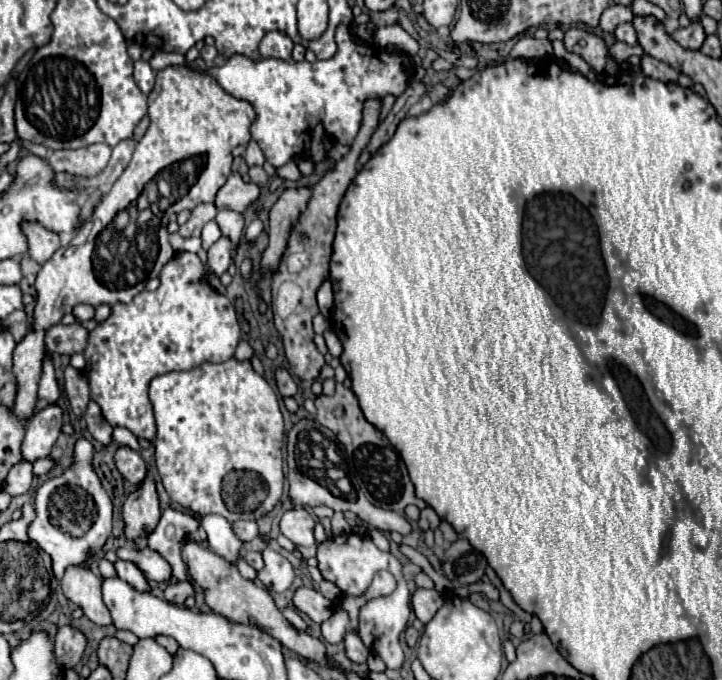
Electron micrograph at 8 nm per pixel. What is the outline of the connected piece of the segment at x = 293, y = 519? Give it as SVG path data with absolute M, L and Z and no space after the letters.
M295 506L291 510L287 510L281 518L281 532L295 544L295 546L313 546L315 538L313 538L313 528L315 528L315 520L313 516L301 508Z

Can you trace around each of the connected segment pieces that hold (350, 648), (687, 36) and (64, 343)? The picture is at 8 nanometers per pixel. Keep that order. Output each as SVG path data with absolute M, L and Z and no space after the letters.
M349 632L349 636L345 636L345 650L347 650L347 656L357 664L365 662L369 656L369 648L365 648L365 644L363 644L361 636L357 636L357 632Z
M691 22L687 28L679 28L671 34L671 38L681 44L683 48L689 48L689 50L699 50L703 40L705 40L705 32L703 32L703 26L699 22Z
M75 322L75 324L57 324L53 328L47 330L47 338L45 338L45 344L47 344L47 350L53 354L61 354L61 356L73 356L73 354L79 354L85 350L85 344L87 344L87 330Z

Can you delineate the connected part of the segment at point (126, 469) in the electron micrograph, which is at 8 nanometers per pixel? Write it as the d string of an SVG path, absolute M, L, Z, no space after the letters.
M121 446L115 454L115 464L117 464L117 470L123 474L123 478L129 480L131 484L141 484L143 482L145 462L143 462L143 458L137 450Z

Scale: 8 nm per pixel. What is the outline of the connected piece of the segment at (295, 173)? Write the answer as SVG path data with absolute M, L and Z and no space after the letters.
M292 159L284 166L278 168L276 170L276 174L283 179L297 181L301 176L297 166L297 160Z

